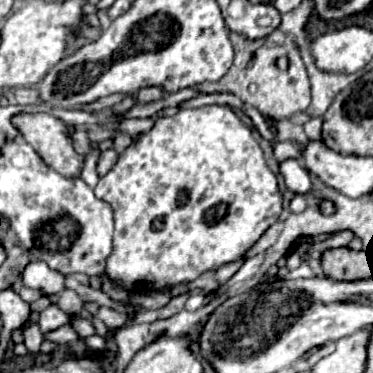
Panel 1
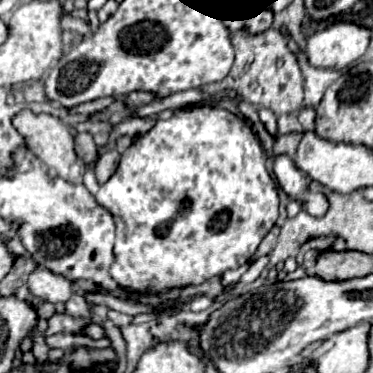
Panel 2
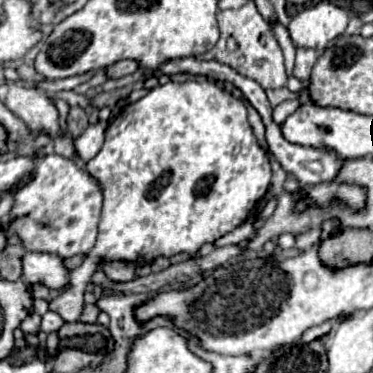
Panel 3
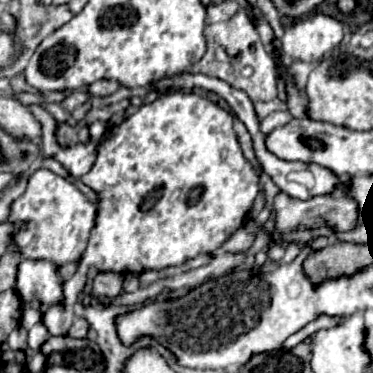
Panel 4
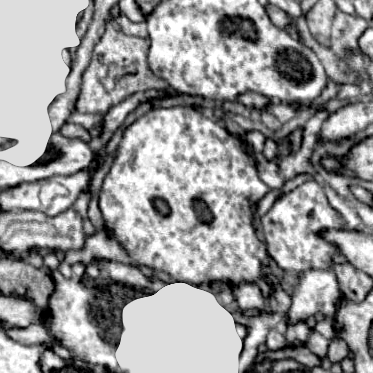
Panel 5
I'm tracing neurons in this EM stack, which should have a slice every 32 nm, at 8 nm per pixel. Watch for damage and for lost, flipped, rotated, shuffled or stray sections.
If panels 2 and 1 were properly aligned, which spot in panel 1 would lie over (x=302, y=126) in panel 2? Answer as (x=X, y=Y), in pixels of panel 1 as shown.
(x=309, y=133)

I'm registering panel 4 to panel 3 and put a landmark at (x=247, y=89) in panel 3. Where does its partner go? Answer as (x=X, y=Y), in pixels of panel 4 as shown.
(x=235, y=99)

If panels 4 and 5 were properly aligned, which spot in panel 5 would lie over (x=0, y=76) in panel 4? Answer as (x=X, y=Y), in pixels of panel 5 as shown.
(x=353, y=85)

